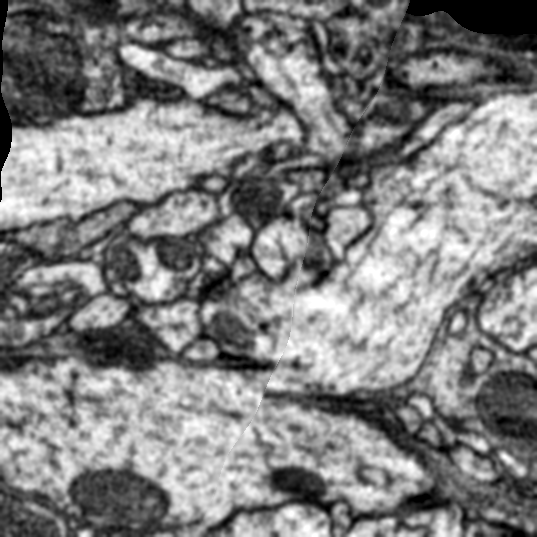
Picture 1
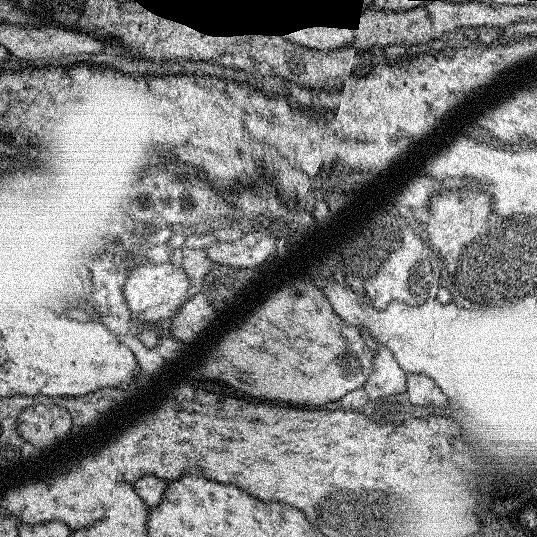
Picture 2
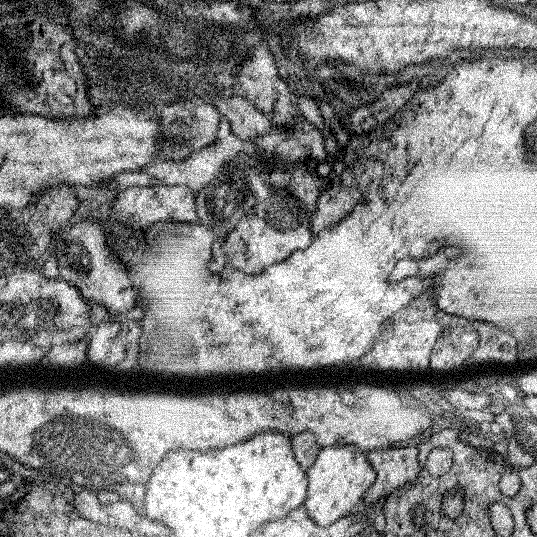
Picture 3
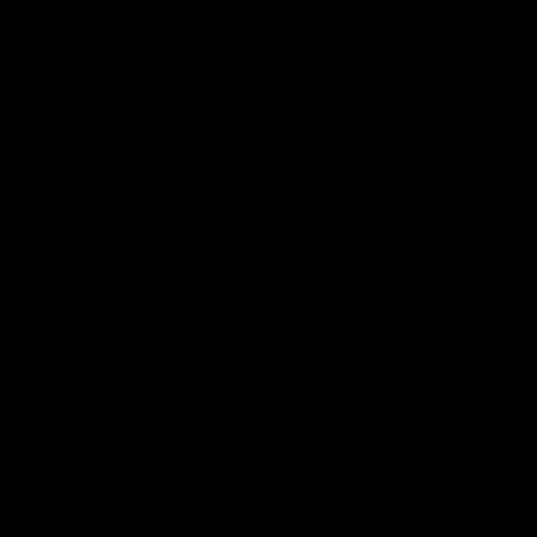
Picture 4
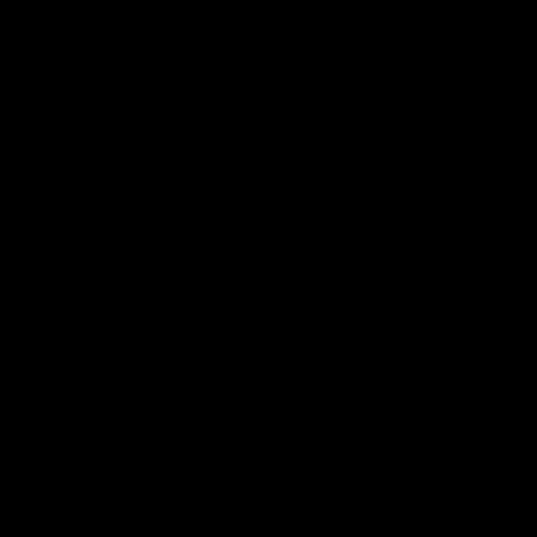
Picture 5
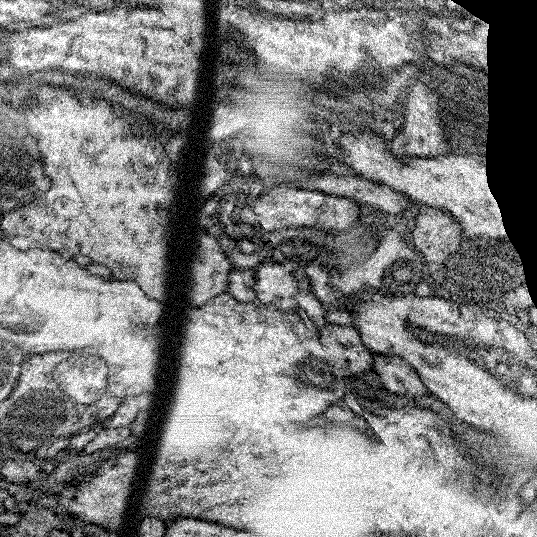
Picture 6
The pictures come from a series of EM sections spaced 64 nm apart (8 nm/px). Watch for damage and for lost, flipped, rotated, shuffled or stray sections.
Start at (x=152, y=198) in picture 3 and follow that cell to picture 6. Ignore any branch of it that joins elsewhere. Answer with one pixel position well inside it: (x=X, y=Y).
(x=283, y=209)

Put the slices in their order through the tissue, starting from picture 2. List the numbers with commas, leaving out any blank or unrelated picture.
2, 6, 3, 1

